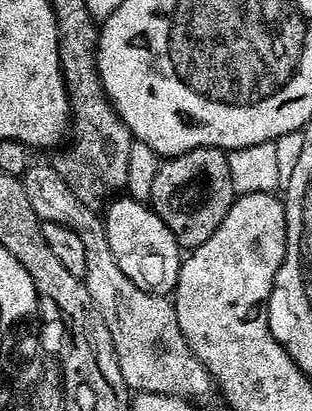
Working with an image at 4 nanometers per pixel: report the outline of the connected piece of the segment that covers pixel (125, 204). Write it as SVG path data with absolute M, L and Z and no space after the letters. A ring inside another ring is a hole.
M127 194L111 199L105 205L104 211L104 227L112 263L120 266L120 270L124 270L126 277L143 294L169 297L178 281L183 257L168 226L164 226L162 219L145 203L134 200Z

